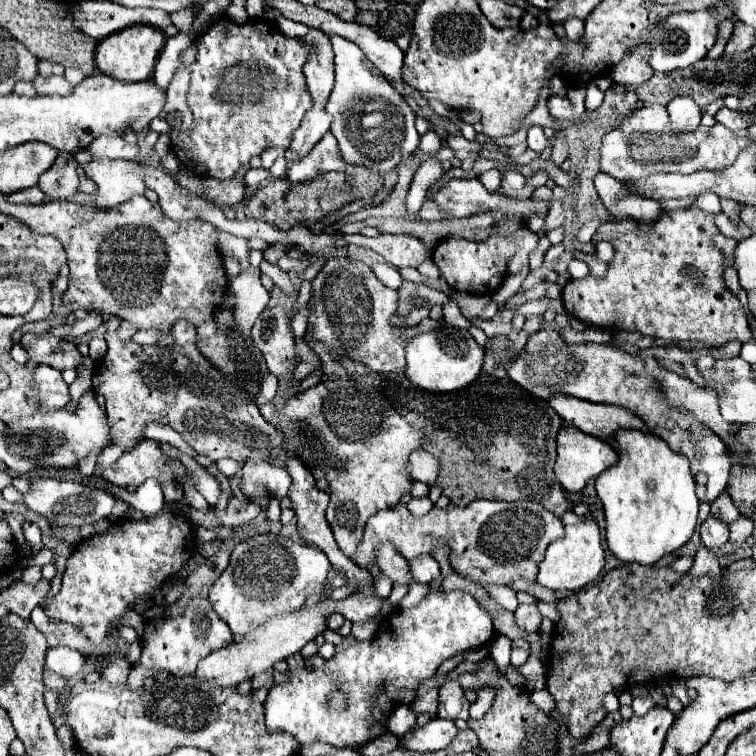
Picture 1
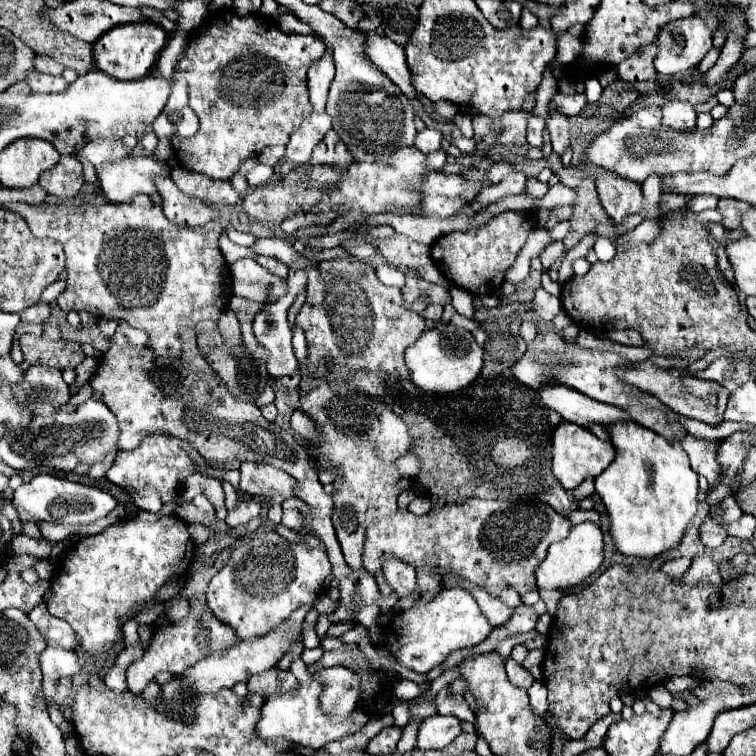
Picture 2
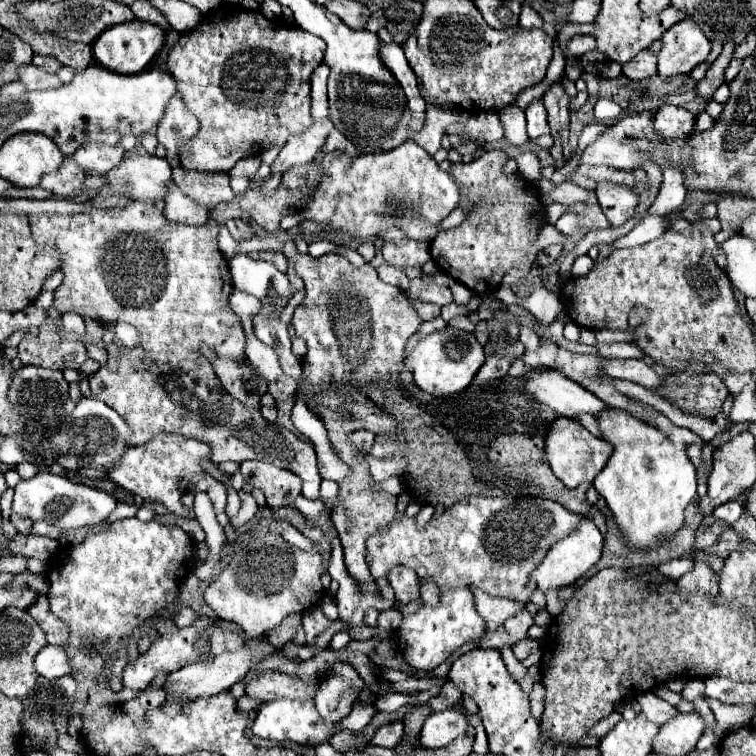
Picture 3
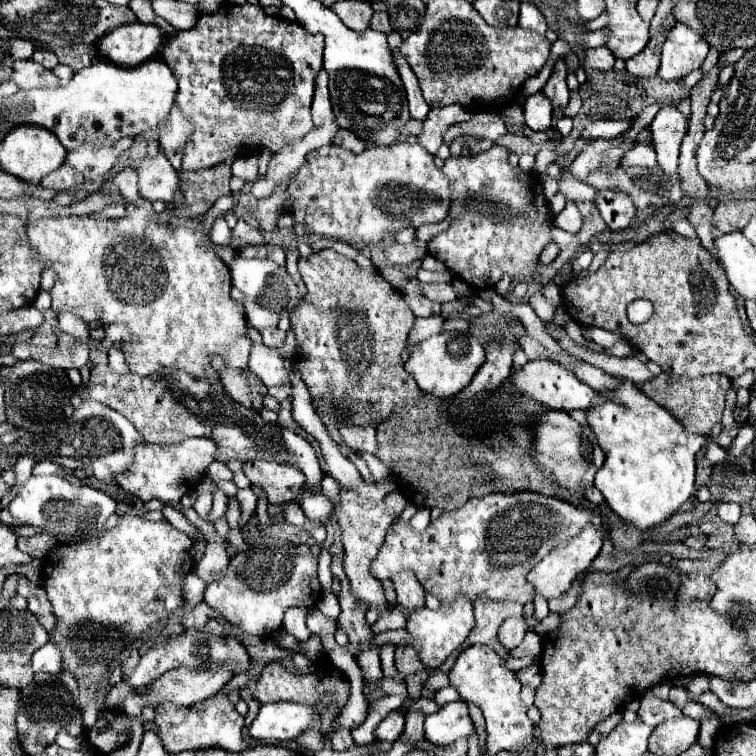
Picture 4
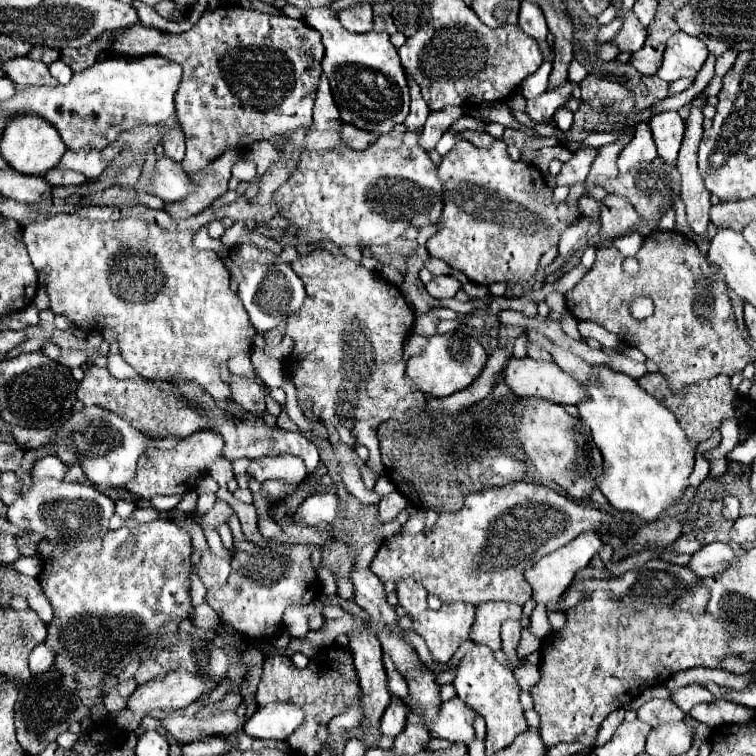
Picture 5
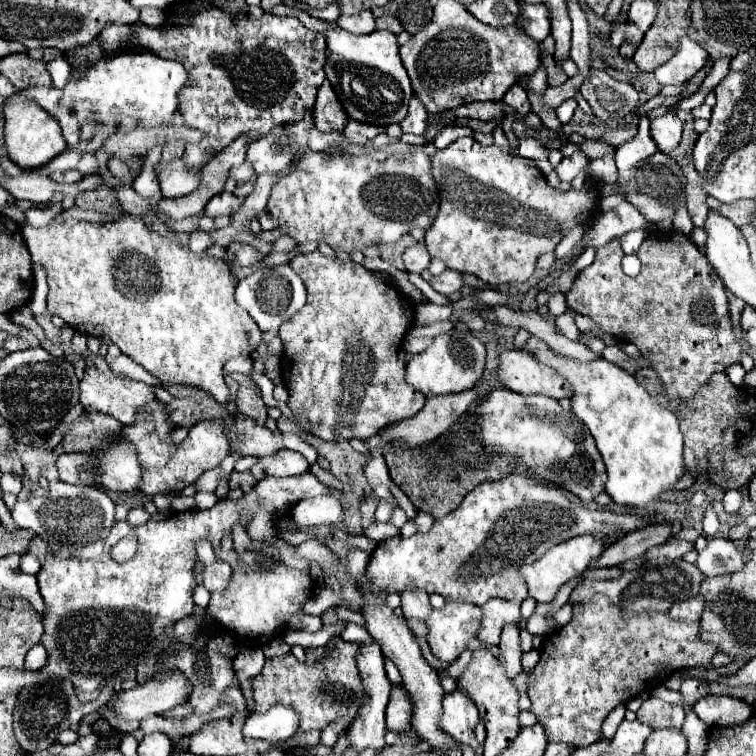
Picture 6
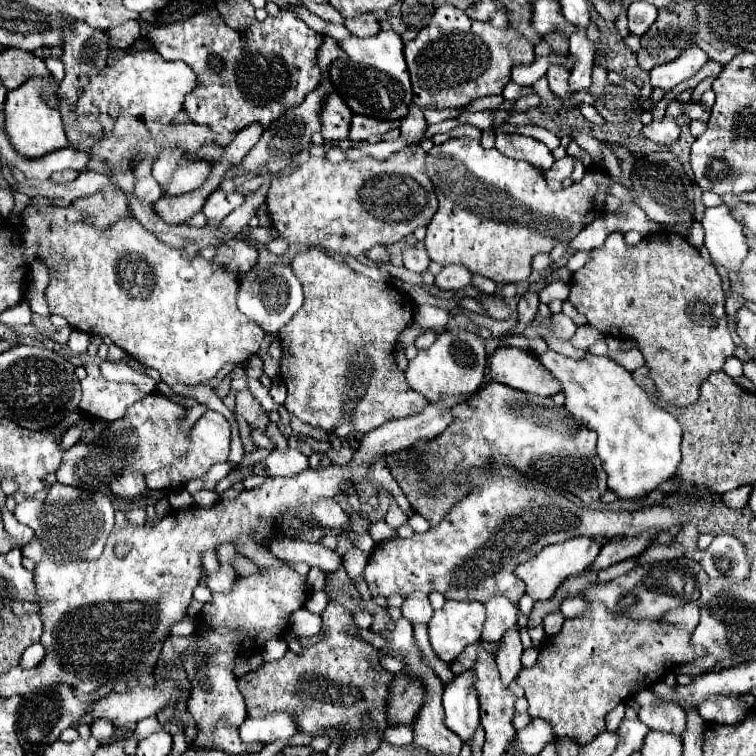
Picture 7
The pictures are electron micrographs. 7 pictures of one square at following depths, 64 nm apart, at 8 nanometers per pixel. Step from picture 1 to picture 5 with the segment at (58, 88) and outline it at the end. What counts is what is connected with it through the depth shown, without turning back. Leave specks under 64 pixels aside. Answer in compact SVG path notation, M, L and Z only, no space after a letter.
M14 58L4 64L8 78L16 84L16 88L30 86L56 86L56 80L50 76L50 70L42 62L34 62L32 58Z

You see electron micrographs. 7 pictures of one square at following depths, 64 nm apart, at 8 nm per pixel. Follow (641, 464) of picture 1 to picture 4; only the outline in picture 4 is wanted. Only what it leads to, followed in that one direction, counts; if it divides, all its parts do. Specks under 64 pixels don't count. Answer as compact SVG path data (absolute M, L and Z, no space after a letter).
M622 380L620 388L612 394L620 398L620 404L598 394L594 408L586 410L598 444L608 450L606 462L598 470L594 484L622 522L646 534L678 514L680 506L692 498L696 488L694 456L708 438L688 434L666 408L644 396L628 380Z

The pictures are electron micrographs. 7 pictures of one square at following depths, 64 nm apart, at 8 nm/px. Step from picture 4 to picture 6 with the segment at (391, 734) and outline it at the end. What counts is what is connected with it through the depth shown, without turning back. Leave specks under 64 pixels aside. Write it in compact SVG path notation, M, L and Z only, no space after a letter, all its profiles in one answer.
M392 688L390 702L386 708L386 730L388 732L404 732L410 726L412 704L410 696L404 688Z

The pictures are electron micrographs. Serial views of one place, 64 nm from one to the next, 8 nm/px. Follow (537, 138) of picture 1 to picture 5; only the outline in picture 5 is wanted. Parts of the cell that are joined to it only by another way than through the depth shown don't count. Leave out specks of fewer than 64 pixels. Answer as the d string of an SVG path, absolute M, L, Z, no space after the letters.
M566 82L564 88L552 90L552 92L544 92L532 100L526 102L526 114L532 122L542 122L548 124L554 116L554 112L570 98L570 82Z

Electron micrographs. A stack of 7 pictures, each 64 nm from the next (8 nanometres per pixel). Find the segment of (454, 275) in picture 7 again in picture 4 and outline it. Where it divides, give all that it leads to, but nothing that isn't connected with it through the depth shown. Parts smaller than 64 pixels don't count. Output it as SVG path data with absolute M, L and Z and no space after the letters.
M420 284L420 290L428 300L434 300L440 304L456 300L456 290L452 288L452 284Z

